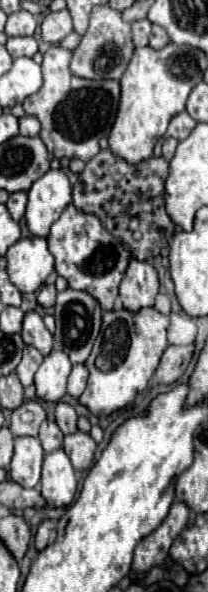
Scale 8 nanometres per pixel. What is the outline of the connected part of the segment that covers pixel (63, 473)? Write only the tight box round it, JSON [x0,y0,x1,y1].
[41,449,77,507]

